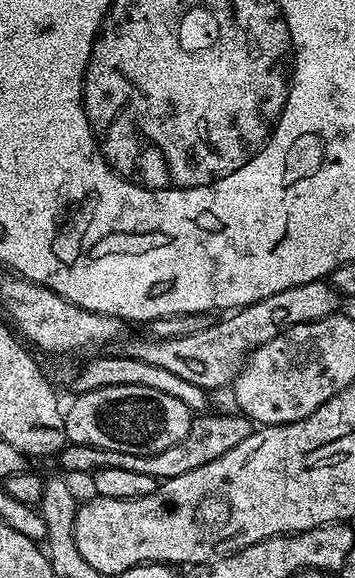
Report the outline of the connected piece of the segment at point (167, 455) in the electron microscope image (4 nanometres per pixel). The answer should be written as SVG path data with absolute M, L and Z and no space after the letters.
M205 411L194 416L191 424L187 427L187 435L179 439L179 443L171 443L163 451L151 455L131 455L114 449L94 449L91 445L66 444L59 454L61 465L69 473L92 474L99 469L118 469L119 471L131 471L135 475L151 475L158 481L170 481L179 479L179 475L187 475L187 471L195 471L195 467L204 467L206 463L212 463L219 459L219 455L227 455L234 447L239 447L247 435L254 431L254 422L240 412L213 413Z

